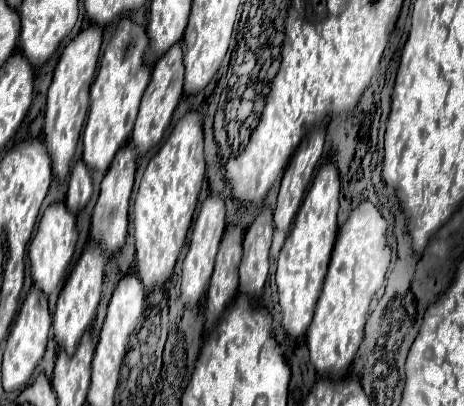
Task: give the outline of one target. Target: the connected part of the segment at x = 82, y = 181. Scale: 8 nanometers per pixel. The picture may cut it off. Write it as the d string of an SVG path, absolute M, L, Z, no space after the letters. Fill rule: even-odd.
M77 161L73 165L73 171L71 171L71 181L69 181L69 191L67 191L67 209L71 209L73 213L81 211L85 207L85 203L89 201L93 193L93 181L91 181L91 175L85 167L83 161Z

